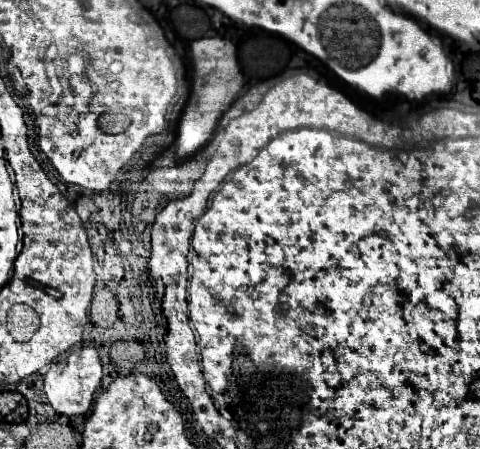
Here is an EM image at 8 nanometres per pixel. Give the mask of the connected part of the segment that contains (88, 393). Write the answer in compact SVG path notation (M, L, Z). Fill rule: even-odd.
M88 346L88 348L80 348L70 352L62 362L54 364L46 376L44 376L44 392L48 396L50 406L64 416L78 416L78 414L86 414L88 408L92 406L94 394L100 386L102 380L102 362L98 358L96 348Z

